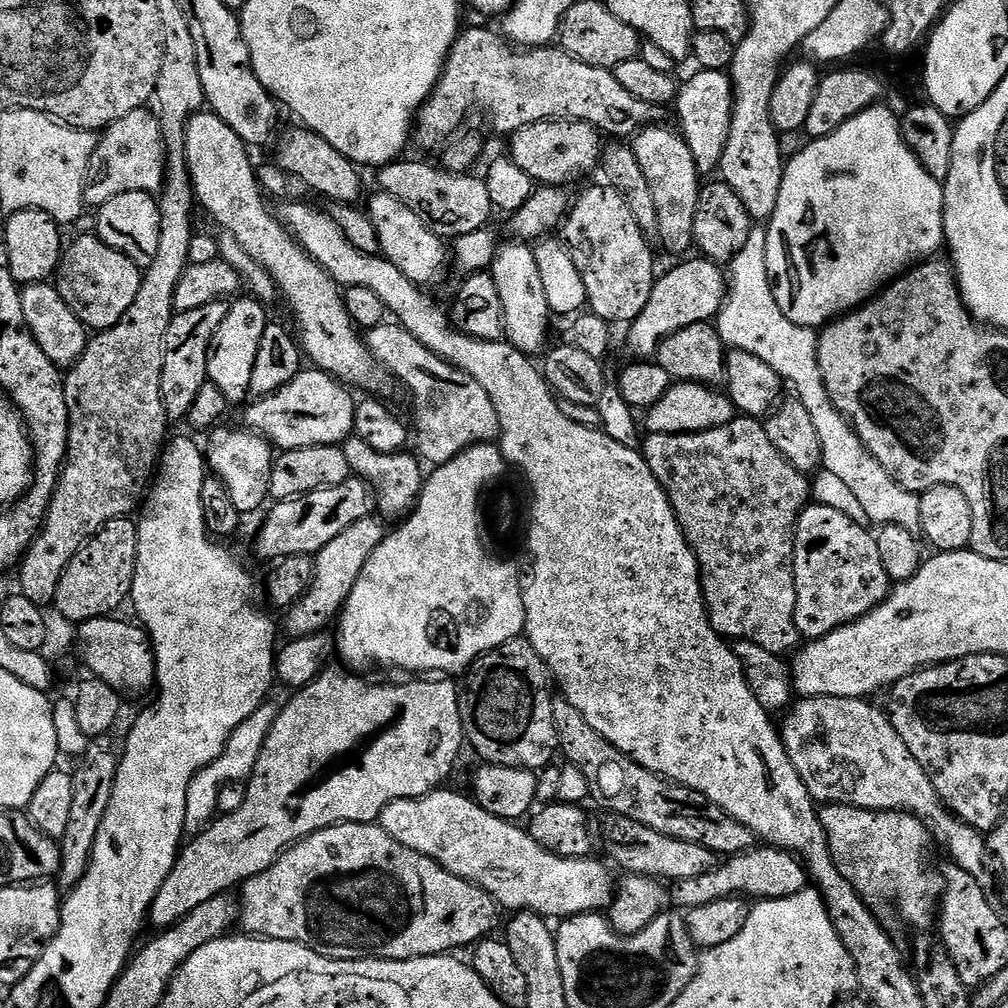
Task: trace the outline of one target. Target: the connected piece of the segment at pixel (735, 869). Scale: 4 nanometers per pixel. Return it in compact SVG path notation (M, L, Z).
M757 846L750 852L740 852L737 856L727 857L723 862L717 863L716 868L710 870L710 874L675 881L670 888L670 900L671 903L676 903L680 910L710 906L710 902L718 902L727 896L747 898L752 902L777 900L803 892L809 884L808 869L796 853L787 852L785 848Z

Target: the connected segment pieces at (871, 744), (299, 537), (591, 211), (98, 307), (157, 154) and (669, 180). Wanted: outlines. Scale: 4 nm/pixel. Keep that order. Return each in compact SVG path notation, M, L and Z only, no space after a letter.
M825 696L797 699L787 709L783 717L784 725L781 723L778 728L780 740L784 743L790 762L794 770L798 770L806 790L812 795L813 801L824 806L853 804L855 808L865 808L871 812L909 812L926 825L932 833L933 841L939 847L941 844L952 855L951 863L955 867L980 874L984 868L984 852L986 856L985 837L978 829L959 820L952 809L944 805L926 770L922 770L922 766L910 754L906 742L902 742L902 738L894 730L891 719L881 709L880 712L867 699Z
M353 478L333 488L293 496L290 500L277 500L271 505L272 513L256 536L256 552L264 560L279 562L286 556L312 556L331 542L342 530L354 526L362 518L377 511L376 493L364 480Z
M607 186L599 187L586 189L577 200L575 197L562 224L562 239L568 247L570 258L574 258L574 266L578 266L578 274L582 274L588 295L587 307L609 326L627 326L638 318L638 314L642 314L646 298L650 298L650 290L658 279L658 271L656 272L652 250L648 246L649 237L644 235L638 222L634 222L634 214L630 214L630 206L622 202L622 194Z
M80 236L73 244L65 247L60 266L54 277L54 285L60 292L65 306L73 312L85 329L93 333L112 328L130 310L134 298L138 298L138 286L142 275L141 268L126 254L106 246L99 236Z
M147 107L134 110L134 114L126 114L126 118L103 129L97 139L90 165L90 179L84 185L84 203L89 209L98 210L110 202L110 198L118 198L118 194L159 193L164 187L165 167L164 139L155 111Z
M649 126L640 129L631 137L630 147L634 150L634 158L638 158L638 166L642 166L642 174L646 174L646 182L650 186L650 195L654 198L654 207L658 210L658 243L668 252L688 252L694 248L694 214L698 210L698 198L702 187L702 173L694 162L690 148L686 146L679 131L672 132L665 126Z

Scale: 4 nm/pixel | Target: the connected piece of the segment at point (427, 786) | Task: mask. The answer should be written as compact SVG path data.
M325 670L321 672L314 682L310 682L295 694L289 695L292 697L289 698L288 705L284 709L281 707L277 711L276 720L272 724L270 734L258 754L258 762L254 766L250 779L247 781L246 798L242 802L242 806L238 806L236 812L230 812L213 819L212 823L203 832L195 833L181 847L166 882L162 882L162 890L158 890L158 894L152 903L150 924L153 924L156 930L172 927L173 924L176 924L182 918L186 918L194 910L198 910L198 906L202 906L202 902L210 902L210 898L222 896L239 889L250 878L262 874L262 870L270 867L280 857L284 849L292 847L293 844L297 844L299 840L304 840L310 834L335 824L371 824L379 821L380 813L384 811L386 806L390 806L399 800L429 796L431 792L437 791L443 785L440 783L455 770L456 759L459 758L460 751L466 748L466 741L464 738L464 723L460 717L460 692L457 685L455 688L448 681L451 679L408 678L405 679L408 680L405 684L378 684L372 686L362 680L352 678L349 671L332 671Z

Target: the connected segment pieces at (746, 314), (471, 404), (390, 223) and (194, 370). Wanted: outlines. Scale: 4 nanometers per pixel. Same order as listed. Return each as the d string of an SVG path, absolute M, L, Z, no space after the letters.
M753 226L750 238L746 238L746 246L742 246L742 250L738 250L731 260L726 272L728 294L714 321L718 334L729 349L746 350L746 354L762 358L762 362L768 363L791 391L792 388L796 391L793 392L795 399L806 406L814 421L814 430L818 430L818 442L822 442L823 471L835 474L849 488L850 494L858 497L858 502L866 510L869 525L902 526L902 530L919 533L922 522L919 495L912 488L903 488L868 453L848 419L836 409L834 402L830 402L830 394L826 394L818 366L820 341L817 329L798 326L782 314L782 306L778 306L774 298L772 279L766 270L767 237L767 227Z
M385 322L369 327L366 332L366 343L376 361L387 372L391 372L399 383L401 380L408 387L409 394L413 396L412 416L416 419L414 444L416 440L417 446L420 447L418 456L421 461L429 460L429 465L432 466L445 464L450 462L450 458L462 454L462 450L466 450L472 444L486 444L499 437L500 423L494 410L494 402L490 402L490 394L486 394L486 390L482 390L482 386L478 386L478 382L470 378L470 374L458 370L447 360L438 358L433 352L426 350L426 346L422 346L422 342L418 342L418 338L414 338L414 334L410 334L402 325Z
M377 191L375 195L367 197L366 211L370 222L374 222L374 230L378 230L380 255L394 262L394 266L398 266L398 270L402 270L402 274L406 274L406 278L410 278L415 284L429 286L428 284L434 283L444 268L445 241L435 236L424 225L422 218L418 218L418 214L410 210L410 206L398 202L398 198L381 191Z
M215 300L206 306L198 306L198 310L176 312L170 322L170 330L166 330L166 338L162 342L162 406L166 410L169 421L187 421L190 406L194 406L194 398L198 398L198 390L208 383L208 351L210 342L222 326L228 313L228 300Z

